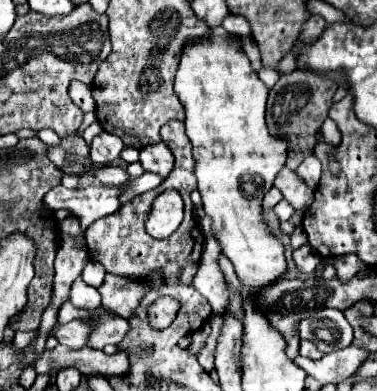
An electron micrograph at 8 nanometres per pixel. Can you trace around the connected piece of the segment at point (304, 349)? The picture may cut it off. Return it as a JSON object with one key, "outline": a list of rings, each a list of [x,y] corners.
{"outline":[[[301,340],[301,344],[299,344],[299,354],[301,354],[301,356],[307,356],[307,358],[311,358],[311,360],[317,360],[317,358],[323,356],[323,354],[317,350],[317,346],[315,346],[313,342],[309,342],[309,340]]]}

